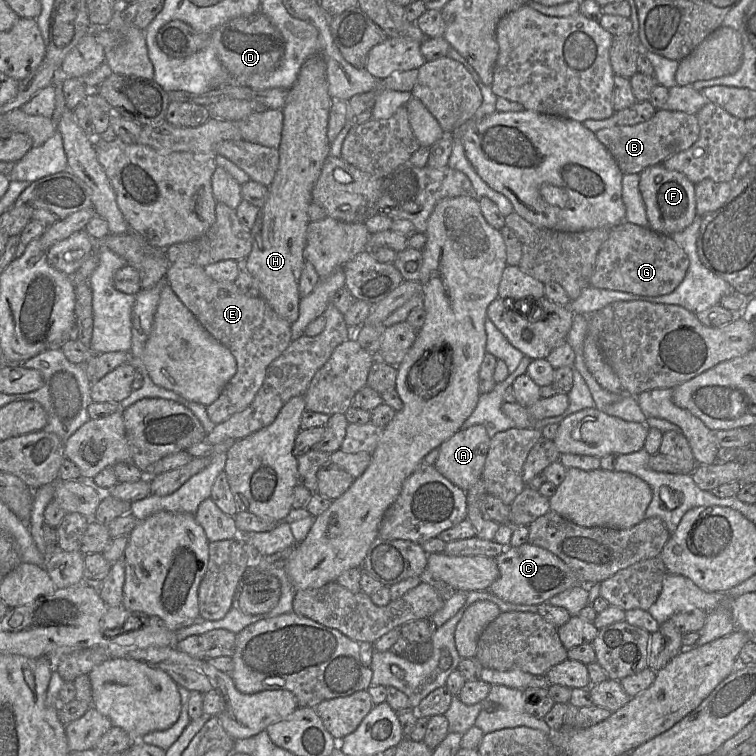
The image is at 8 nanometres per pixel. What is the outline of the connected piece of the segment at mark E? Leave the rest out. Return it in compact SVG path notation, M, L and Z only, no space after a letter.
M182 263L170 264L166 278L174 293L203 328L227 347L236 359L235 375L225 385L219 397L206 406L210 420L219 424L252 403L263 384L268 366L292 342L292 323L280 317L261 297L243 294L234 282L212 279L203 267Z

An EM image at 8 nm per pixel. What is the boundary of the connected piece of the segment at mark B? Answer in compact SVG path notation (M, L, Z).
M658 109L647 121L630 125L616 125L595 133L624 174L640 174L645 168L663 163L667 158L690 148L699 138L696 114Z

